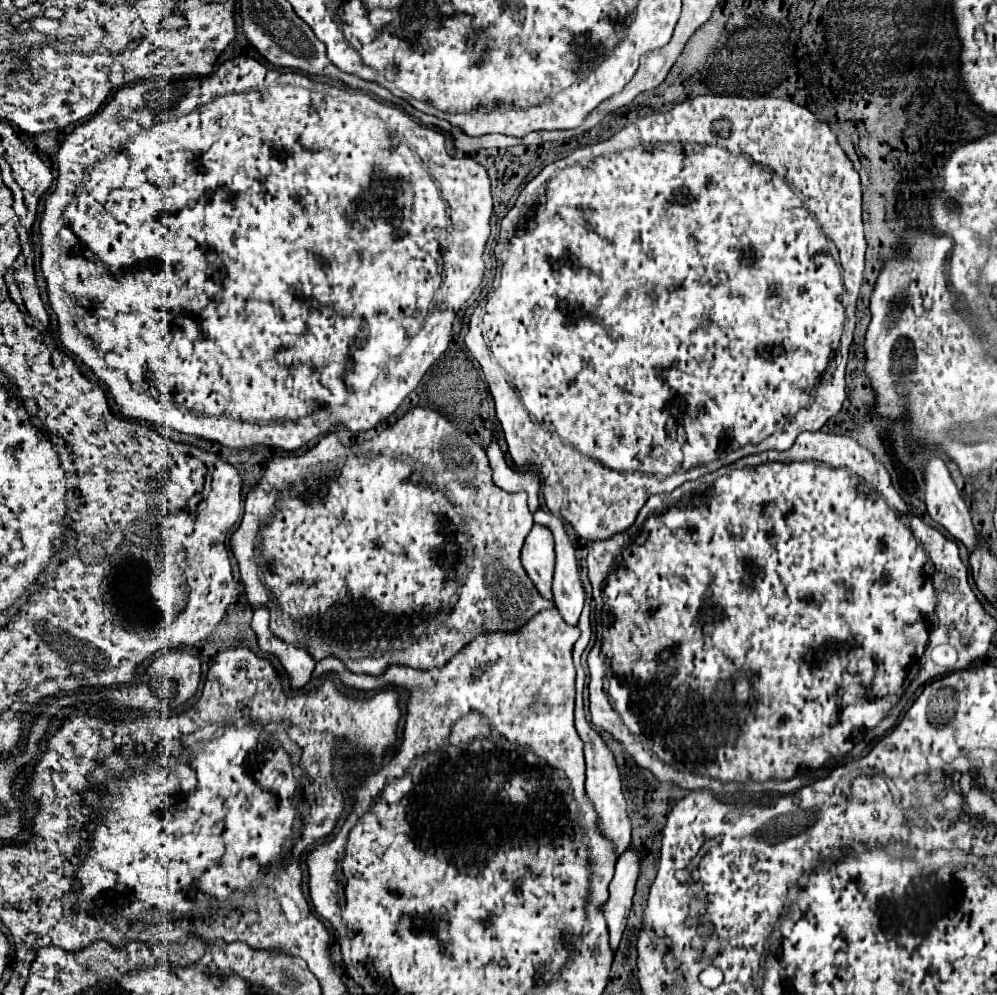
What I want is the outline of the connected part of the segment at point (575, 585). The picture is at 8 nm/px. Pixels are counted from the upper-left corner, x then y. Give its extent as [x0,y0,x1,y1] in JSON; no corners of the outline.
[554,542,586,624]

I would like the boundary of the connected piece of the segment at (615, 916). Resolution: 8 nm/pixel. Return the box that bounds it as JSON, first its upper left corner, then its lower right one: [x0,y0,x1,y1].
[600,850,638,950]

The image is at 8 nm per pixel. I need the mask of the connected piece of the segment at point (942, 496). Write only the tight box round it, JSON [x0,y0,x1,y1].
[924,456,976,552]

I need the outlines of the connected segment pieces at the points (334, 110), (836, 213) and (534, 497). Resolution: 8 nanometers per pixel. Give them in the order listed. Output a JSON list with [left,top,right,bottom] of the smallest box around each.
[[40,56,492,450],[464,93,866,542],[486,442,540,514]]

